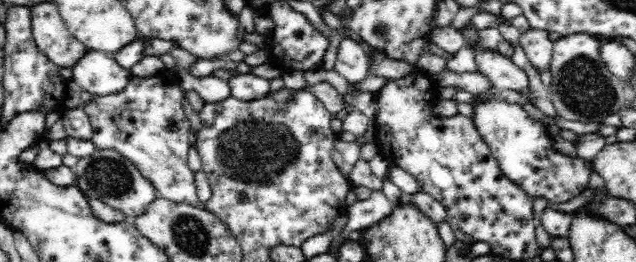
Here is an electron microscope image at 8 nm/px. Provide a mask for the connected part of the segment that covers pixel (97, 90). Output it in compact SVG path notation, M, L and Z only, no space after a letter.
M95 50L87 53L72 70L73 83L82 91L94 96L118 95L132 83L132 72L119 66L113 55Z

